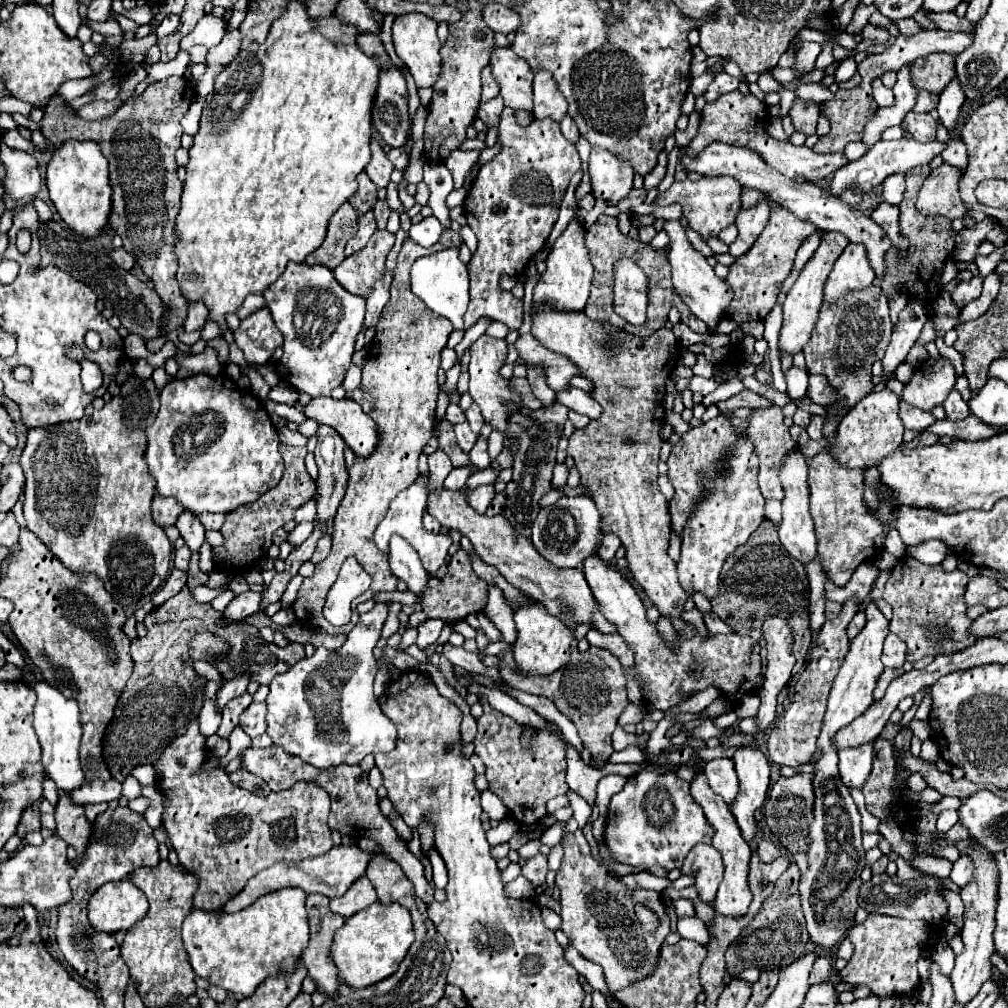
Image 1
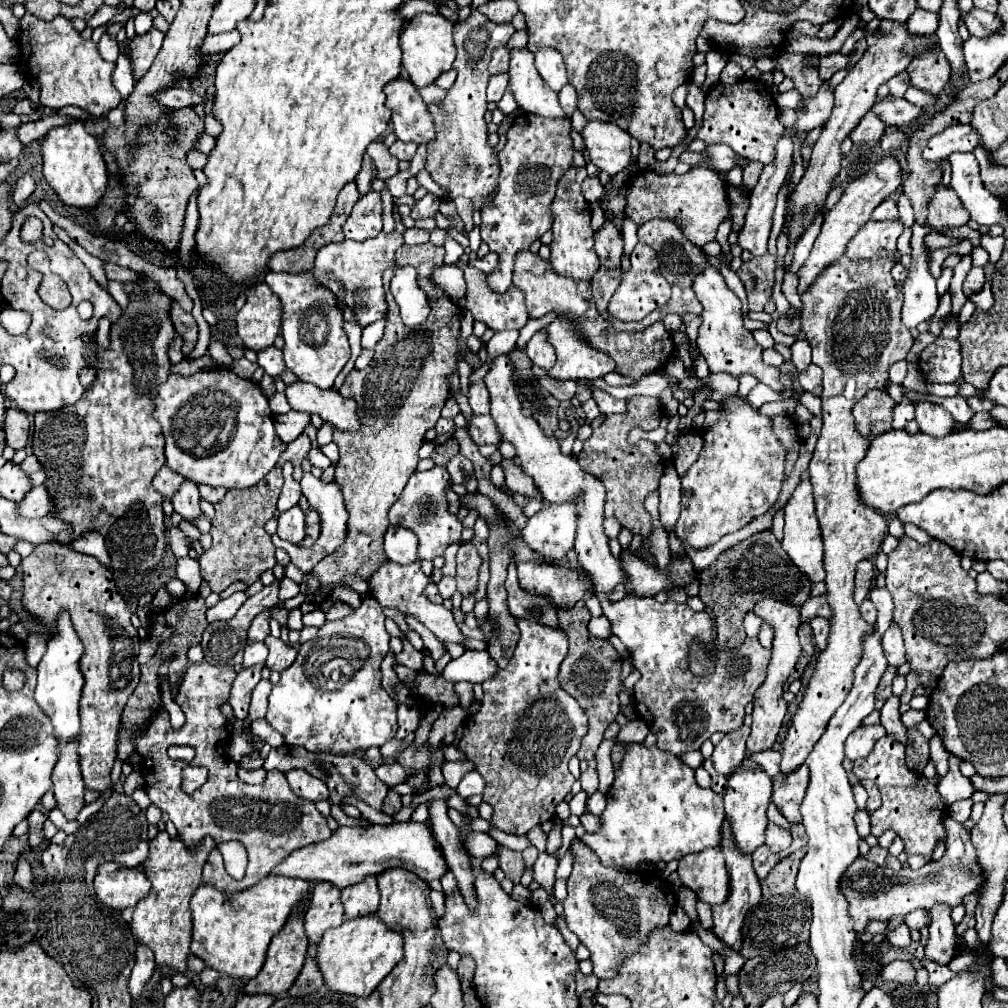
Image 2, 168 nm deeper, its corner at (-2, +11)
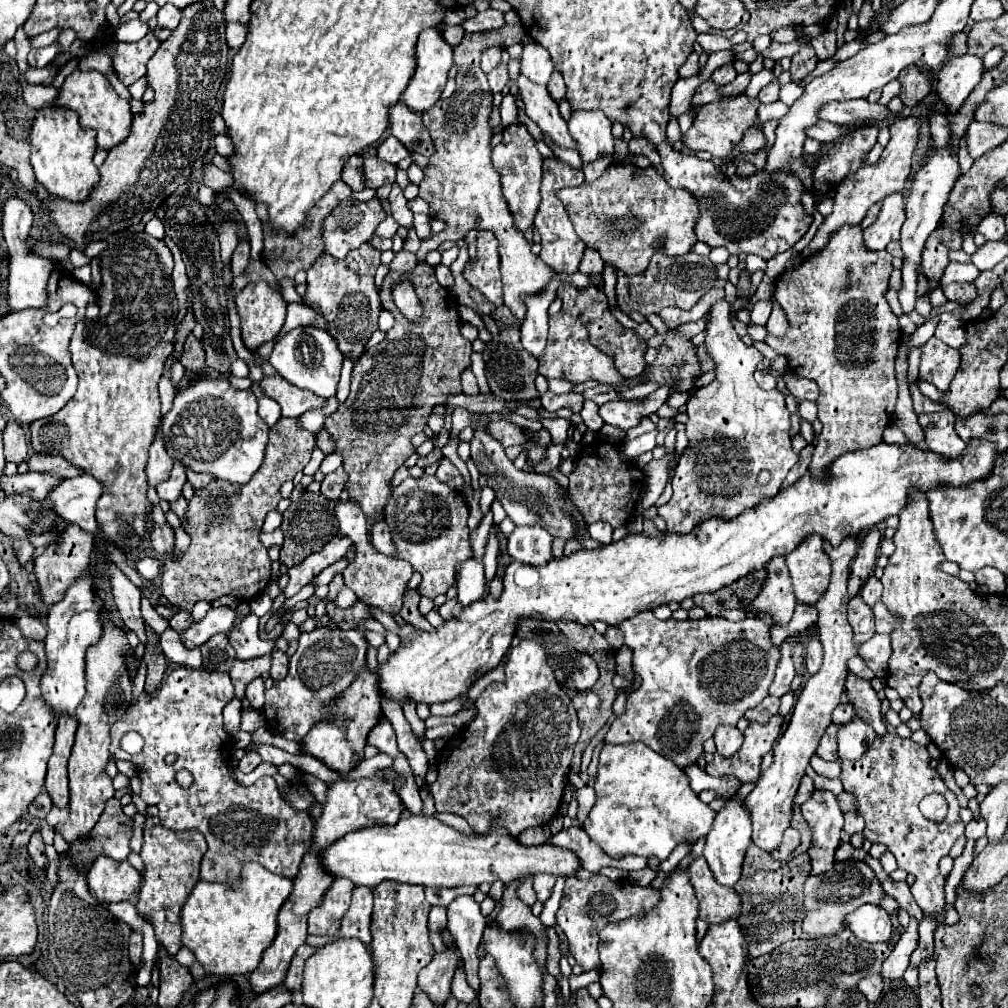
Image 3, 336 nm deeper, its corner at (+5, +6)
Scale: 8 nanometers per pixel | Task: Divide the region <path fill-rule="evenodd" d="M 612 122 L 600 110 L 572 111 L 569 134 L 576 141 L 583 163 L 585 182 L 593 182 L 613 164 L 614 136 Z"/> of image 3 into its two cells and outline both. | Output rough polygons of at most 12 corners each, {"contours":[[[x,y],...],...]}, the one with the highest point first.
{"contours":[[[600,110],[572,111],[569,134],[582,163],[613,156],[612,122]],[[603,156],[583,164],[585,182],[593,182],[614,162]]]}

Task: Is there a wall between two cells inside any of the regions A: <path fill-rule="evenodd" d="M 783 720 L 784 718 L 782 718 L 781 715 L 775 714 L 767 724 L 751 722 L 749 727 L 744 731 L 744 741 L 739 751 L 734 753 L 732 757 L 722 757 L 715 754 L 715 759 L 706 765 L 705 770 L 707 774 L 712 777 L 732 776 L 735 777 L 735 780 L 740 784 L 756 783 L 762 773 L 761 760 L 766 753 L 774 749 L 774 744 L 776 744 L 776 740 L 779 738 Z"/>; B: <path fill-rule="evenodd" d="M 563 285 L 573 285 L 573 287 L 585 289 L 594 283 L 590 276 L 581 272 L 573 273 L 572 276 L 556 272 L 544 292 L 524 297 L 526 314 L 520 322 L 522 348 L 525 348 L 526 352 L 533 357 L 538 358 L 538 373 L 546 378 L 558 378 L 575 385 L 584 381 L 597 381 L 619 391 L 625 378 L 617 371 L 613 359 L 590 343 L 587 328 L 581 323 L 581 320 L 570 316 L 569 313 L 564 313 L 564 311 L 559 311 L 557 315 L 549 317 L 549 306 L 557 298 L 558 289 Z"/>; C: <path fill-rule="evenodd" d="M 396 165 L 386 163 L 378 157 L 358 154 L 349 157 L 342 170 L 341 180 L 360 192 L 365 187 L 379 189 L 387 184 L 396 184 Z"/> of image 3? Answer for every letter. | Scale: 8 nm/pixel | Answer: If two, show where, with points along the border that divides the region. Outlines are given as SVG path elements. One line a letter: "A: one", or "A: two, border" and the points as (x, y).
A: one
B: two, border (549, 317), (547, 320), (547, 338), (544, 351), (537, 357)
C: two, border (364, 155), (361, 168), (365, 186)

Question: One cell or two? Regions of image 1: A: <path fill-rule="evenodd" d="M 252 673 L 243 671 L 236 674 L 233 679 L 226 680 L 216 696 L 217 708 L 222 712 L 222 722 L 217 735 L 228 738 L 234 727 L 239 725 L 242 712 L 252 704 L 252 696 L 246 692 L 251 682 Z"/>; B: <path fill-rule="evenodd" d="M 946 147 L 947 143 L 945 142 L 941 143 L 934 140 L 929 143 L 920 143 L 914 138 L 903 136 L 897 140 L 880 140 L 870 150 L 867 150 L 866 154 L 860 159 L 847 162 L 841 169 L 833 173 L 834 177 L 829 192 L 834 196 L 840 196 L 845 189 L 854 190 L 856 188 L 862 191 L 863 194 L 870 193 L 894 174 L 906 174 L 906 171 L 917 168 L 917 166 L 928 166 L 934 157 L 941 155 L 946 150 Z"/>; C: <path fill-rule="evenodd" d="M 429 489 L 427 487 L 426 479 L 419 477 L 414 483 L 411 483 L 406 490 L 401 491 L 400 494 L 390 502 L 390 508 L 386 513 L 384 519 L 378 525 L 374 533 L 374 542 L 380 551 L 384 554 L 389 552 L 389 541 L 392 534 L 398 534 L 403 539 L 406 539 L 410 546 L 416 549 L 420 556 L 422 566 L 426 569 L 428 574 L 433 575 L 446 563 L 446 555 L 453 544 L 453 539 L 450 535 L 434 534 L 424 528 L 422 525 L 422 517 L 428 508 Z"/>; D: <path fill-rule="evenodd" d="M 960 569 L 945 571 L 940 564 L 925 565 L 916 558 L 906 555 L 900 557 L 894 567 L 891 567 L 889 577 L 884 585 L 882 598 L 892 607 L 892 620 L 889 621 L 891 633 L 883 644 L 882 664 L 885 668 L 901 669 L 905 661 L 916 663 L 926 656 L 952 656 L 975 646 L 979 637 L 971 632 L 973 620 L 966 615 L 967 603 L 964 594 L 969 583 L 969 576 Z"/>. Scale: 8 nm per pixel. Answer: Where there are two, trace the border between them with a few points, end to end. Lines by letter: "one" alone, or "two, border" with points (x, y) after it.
A: two, border (246, 692), (232, 698), (220, 709)
B: one
C: one
D: two, border (891, 633), (893, 632), (905, 644), (906, 660)

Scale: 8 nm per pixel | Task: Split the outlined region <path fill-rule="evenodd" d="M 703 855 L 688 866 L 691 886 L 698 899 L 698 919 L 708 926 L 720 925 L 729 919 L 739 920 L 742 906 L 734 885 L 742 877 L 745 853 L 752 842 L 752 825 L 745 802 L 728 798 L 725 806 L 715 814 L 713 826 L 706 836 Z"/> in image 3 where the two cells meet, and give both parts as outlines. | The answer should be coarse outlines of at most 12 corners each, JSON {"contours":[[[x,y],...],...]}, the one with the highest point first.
{"contours":[[[745,802],[715,814],[703,855],[717,883],[742,877],[752,825]],[[704,857],[688,866],[698,919],[739,920],[735,888],[717,883]]]}

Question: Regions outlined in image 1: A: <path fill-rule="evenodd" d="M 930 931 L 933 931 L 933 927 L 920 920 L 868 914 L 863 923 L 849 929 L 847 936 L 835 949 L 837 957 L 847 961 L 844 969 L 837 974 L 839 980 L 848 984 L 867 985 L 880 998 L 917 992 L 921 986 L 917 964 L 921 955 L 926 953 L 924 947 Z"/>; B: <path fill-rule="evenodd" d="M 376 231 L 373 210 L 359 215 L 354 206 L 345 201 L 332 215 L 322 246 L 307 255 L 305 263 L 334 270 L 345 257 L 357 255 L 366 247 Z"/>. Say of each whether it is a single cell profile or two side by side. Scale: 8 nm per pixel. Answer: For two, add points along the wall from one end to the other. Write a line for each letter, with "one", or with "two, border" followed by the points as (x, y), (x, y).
A: two, border (847, 936), (854, 947), (848, 961)
B: two, border (359, 215), (356, 221), (357, 229), (344, 246), (344, 254), (346, 256)

